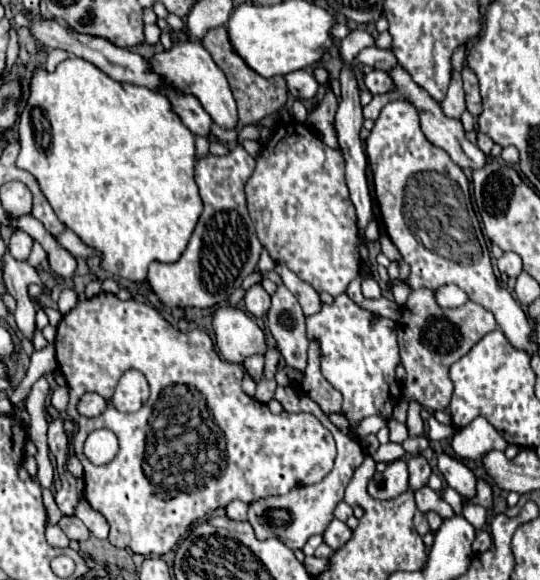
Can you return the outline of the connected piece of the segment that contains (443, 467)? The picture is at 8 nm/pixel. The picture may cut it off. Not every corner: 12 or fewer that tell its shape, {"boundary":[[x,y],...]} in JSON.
{"boundary":[[439,452],[437,468],[463,498],[475,496],[475,474]]}

